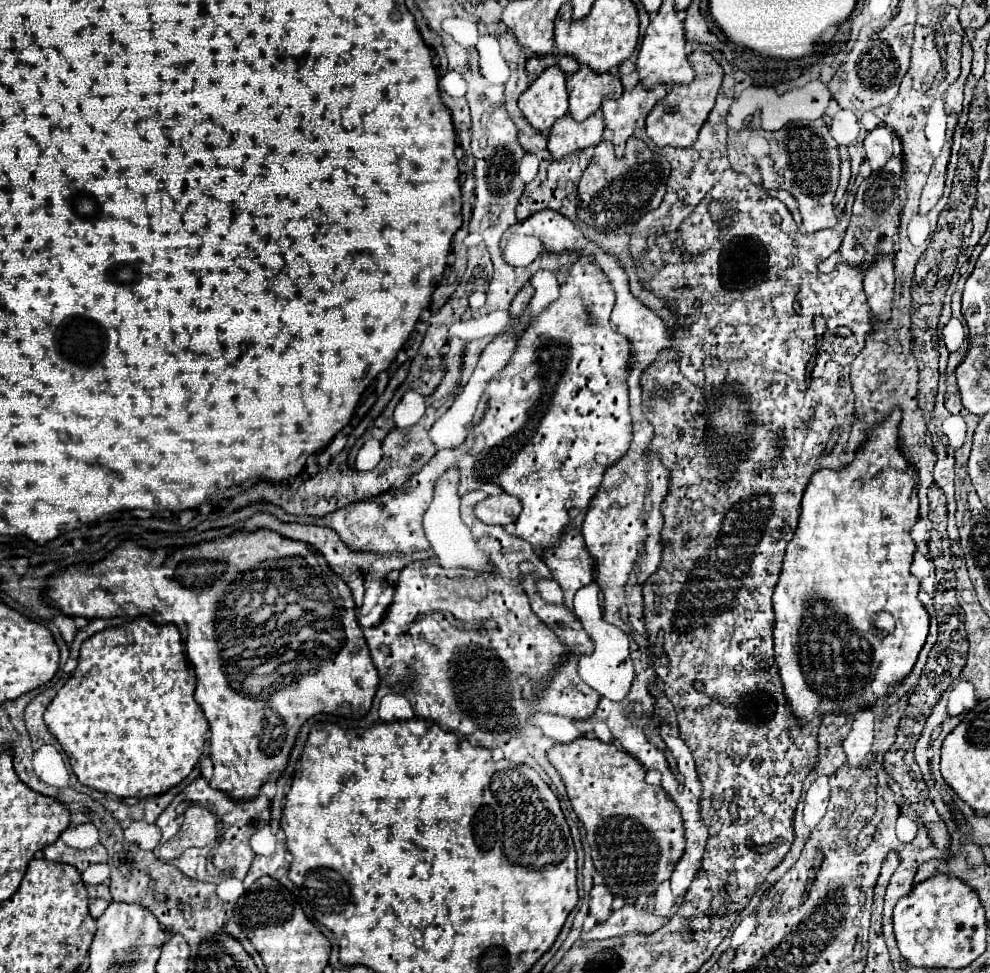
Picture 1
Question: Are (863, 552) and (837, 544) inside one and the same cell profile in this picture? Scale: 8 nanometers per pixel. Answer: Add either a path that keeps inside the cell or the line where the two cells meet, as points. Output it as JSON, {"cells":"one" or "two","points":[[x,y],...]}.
{"cells":"one","points":[[850,550]]}

